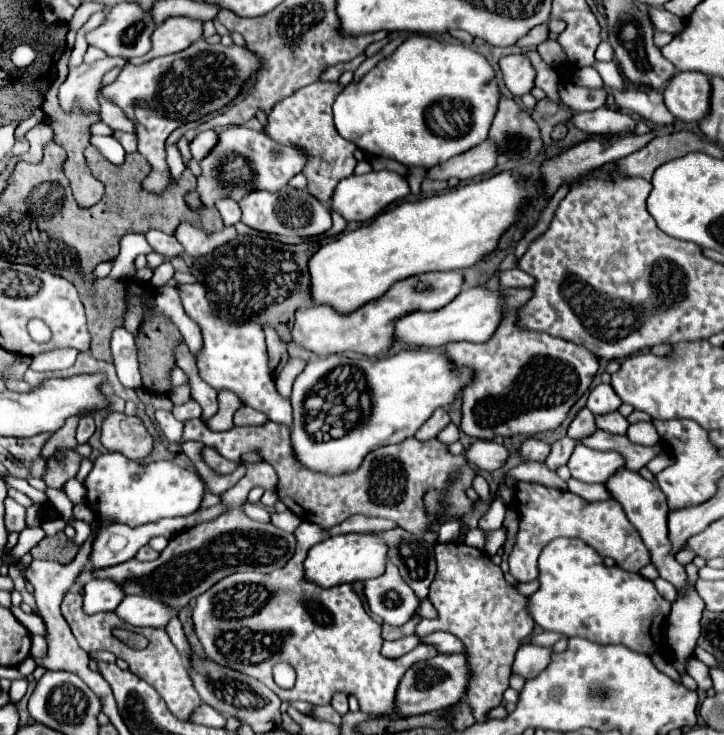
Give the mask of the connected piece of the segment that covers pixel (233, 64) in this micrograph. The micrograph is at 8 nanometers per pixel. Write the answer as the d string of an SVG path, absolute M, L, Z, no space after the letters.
M198 40L182 52L176 52L176 54L170 54L164 58L154 58L140 66L132 66L132 64L124 66L122 72L118 74L116 82L110 84L108 88L104 88L104 96L110 98L114 104L118 104L140 130L138 132L138 150L152 166L152 172L142 182L142 188L146 192L162 194L170 184L170 168L166 164L166 150L164 150L166 138L182 124L200 120L202 116L218 112L224 106L228 106L242 92L244 84L248 80L256 78L256 68L260 68L260 58L244 46L236 46L236 44L222 46L222 44L208 44L206 40Z

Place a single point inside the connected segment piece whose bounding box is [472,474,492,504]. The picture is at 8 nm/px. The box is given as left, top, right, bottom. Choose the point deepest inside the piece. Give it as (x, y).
(480, 485)

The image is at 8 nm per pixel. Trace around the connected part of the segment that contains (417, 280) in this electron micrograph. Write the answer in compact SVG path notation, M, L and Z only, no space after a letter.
M428 272L420 276L410 276L392 284L392 288L384 292L384 296L360 306L356 312L350 312L350 314L340 314L336 312L336 308L328 304L310 306L306 310L300 308L300 312L296 312L292 340L320 356L338 354L338 352L382 356L394 346L394 342L386 342L386 338L392 338L396 330L396 322L402 316L418 310L420 312L440 310L460 294L462 286L464 286L464 278L460 272Z

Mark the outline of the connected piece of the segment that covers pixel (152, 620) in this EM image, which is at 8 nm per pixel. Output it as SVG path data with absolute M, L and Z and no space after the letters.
M126 596L116 608L116 614L132 626L164 628L174 616L178 616L178 610L168 608L168 604L152 600L150 596Z

